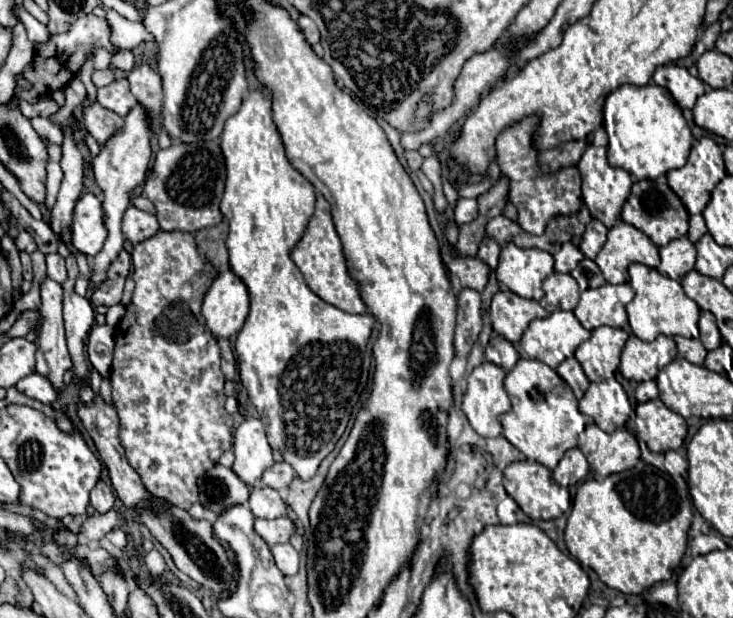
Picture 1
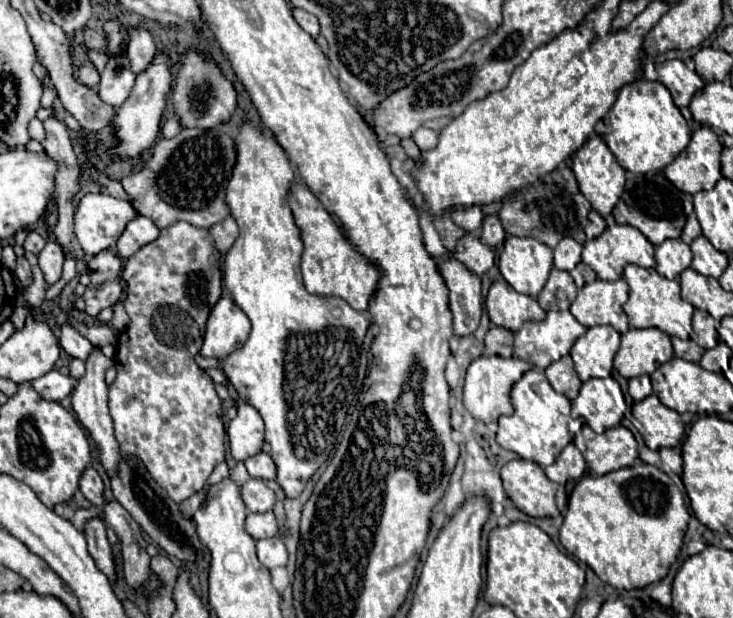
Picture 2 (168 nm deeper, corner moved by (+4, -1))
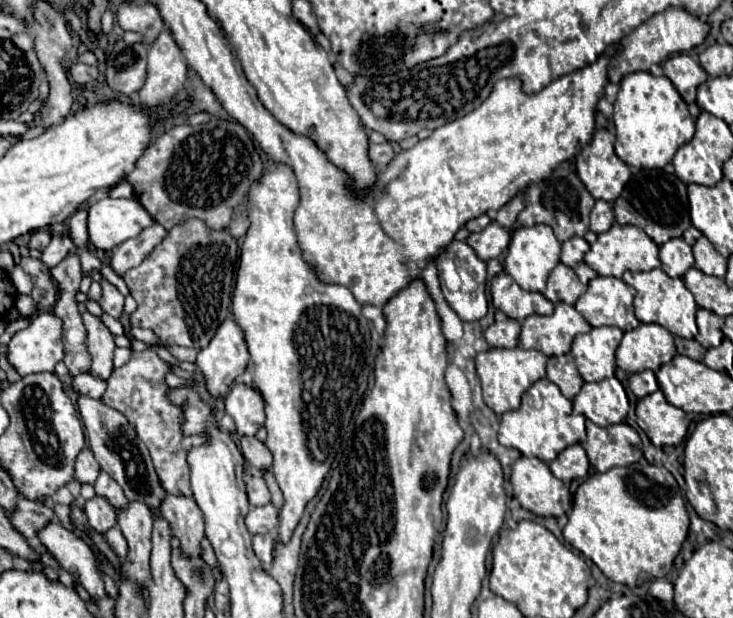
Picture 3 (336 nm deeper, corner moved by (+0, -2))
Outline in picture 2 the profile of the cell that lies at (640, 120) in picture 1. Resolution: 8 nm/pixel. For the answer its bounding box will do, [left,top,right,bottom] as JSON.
[605,80,691,174]

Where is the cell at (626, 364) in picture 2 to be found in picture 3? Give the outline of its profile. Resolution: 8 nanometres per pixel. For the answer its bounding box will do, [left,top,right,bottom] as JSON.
[615,323,677,373]

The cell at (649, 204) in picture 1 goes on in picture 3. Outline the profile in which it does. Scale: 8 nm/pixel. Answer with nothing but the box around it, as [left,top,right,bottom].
[613,169,691,245]

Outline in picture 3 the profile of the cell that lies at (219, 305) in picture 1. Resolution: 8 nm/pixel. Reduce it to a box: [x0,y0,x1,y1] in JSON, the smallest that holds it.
[195,319,249,399]

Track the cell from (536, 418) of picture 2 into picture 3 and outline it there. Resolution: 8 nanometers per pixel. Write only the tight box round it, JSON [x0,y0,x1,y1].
[499,379,586,463]

